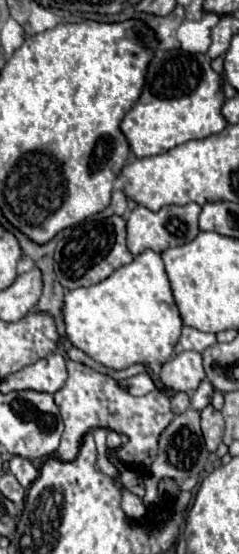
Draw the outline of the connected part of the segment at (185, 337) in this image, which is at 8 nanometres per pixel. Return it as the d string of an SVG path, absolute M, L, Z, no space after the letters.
M183 327L183 333L181 333L181 339L175 347L177 353L181 351L197 351L197 353L203 353L207 347L215 345L217 339L213 333L203 333L203 331L197 331L193 327Z

